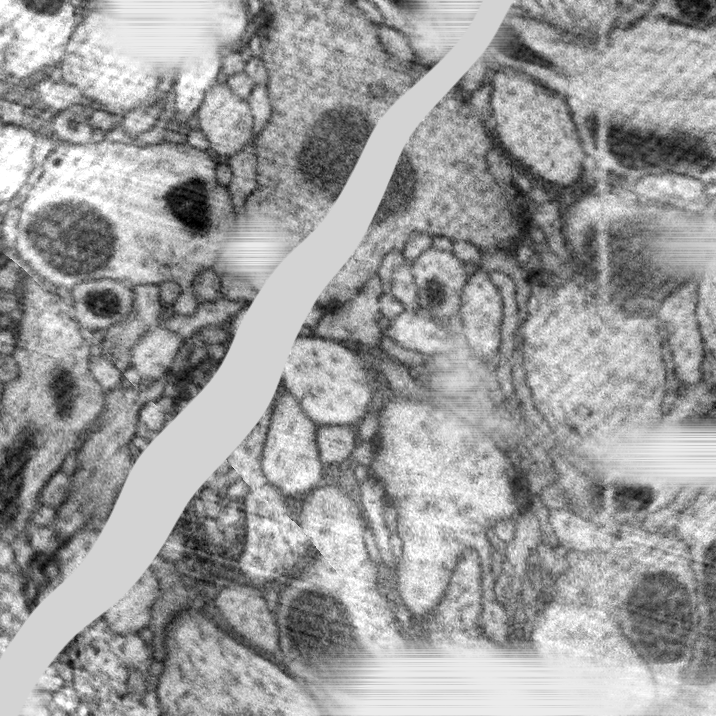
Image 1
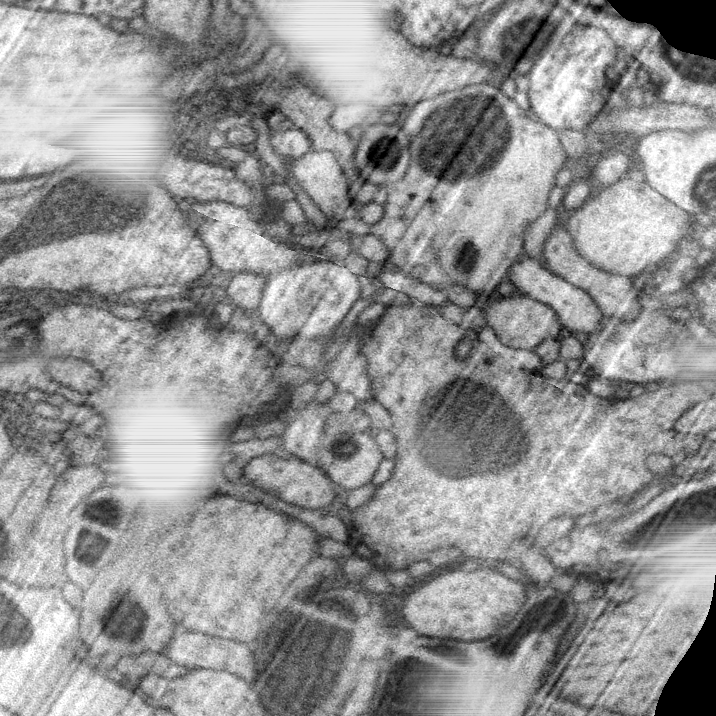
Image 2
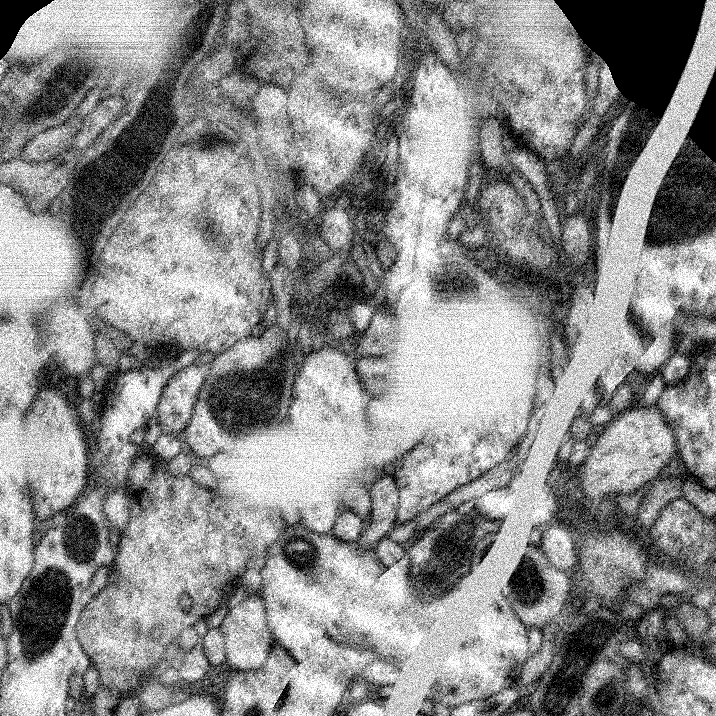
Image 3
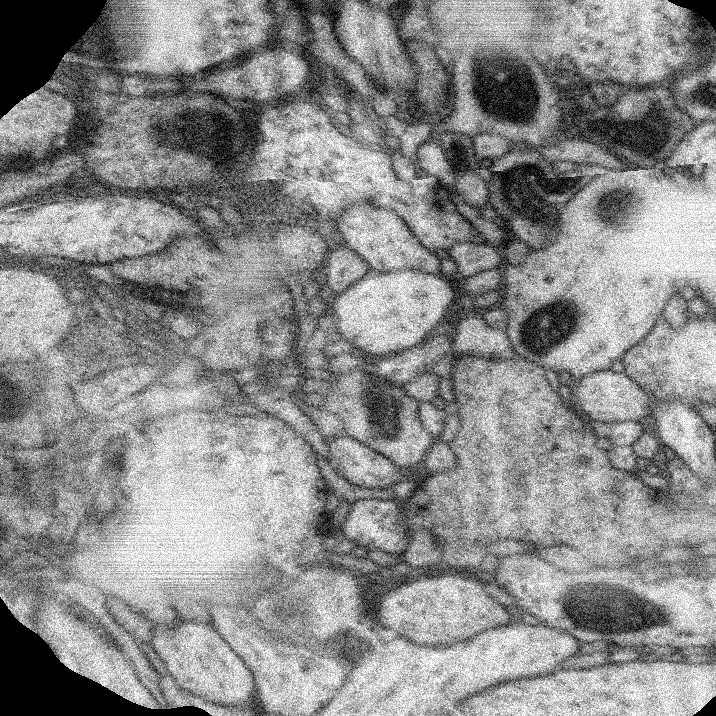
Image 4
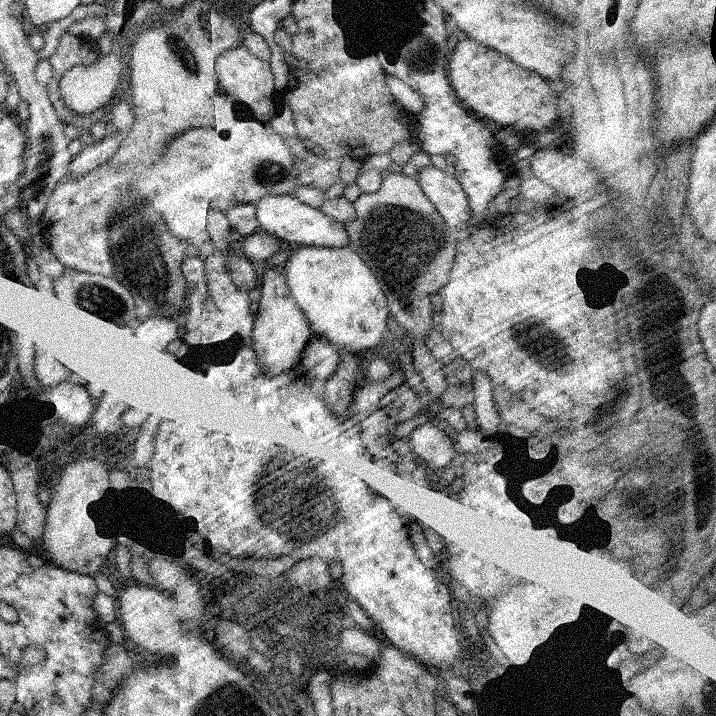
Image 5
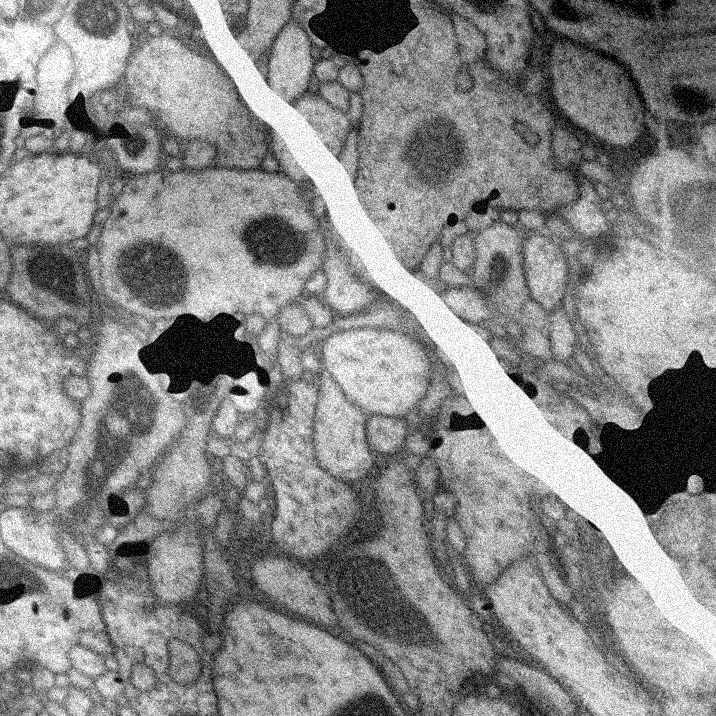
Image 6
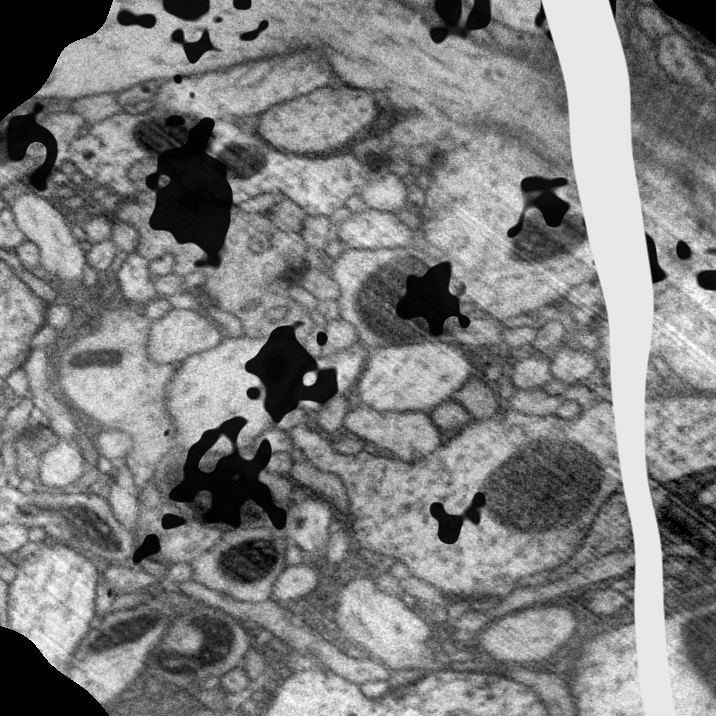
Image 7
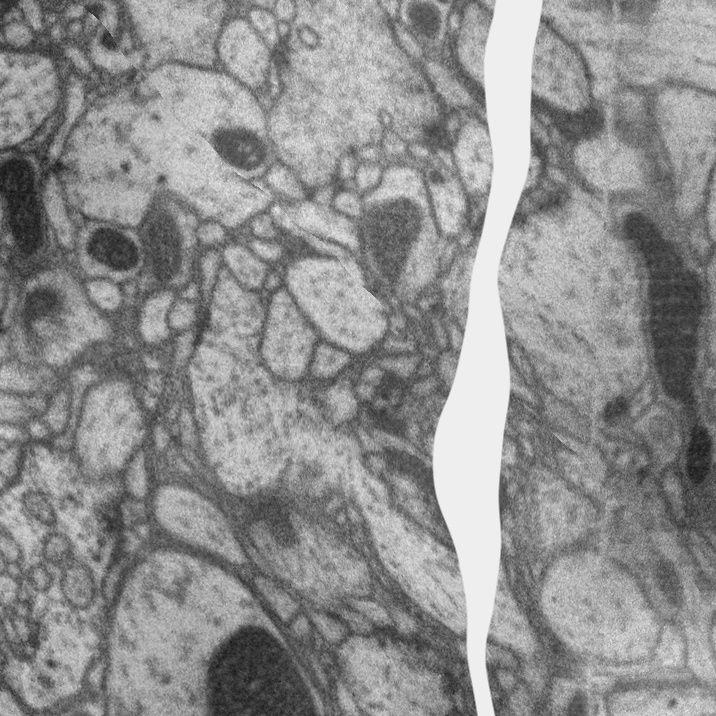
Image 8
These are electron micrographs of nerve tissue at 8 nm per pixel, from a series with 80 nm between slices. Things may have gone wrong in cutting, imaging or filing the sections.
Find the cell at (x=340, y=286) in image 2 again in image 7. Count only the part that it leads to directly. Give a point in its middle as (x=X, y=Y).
(x=410, y=378)

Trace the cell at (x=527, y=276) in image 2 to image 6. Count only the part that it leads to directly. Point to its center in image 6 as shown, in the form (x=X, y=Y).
(x=290, y=65)

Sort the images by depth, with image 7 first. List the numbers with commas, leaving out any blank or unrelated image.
7, 5, 3, 8, 4, 6, 1, 2

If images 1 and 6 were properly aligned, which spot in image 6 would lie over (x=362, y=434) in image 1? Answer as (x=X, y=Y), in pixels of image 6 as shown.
(x=407, y=426)

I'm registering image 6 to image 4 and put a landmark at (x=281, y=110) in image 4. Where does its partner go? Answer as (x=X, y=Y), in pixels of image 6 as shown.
(x=301, y=556)

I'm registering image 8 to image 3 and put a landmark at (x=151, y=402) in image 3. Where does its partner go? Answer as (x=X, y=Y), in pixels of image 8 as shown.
(x=461, y=170)

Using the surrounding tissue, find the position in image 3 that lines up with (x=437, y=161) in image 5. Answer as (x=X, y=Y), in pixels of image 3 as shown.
(x=153, y=440)

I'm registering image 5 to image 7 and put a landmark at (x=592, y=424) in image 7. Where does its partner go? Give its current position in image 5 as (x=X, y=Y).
(x=375, y=507)

